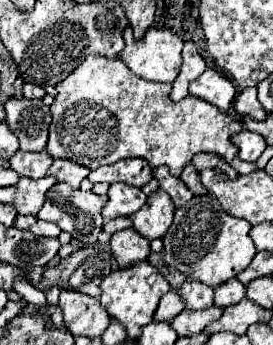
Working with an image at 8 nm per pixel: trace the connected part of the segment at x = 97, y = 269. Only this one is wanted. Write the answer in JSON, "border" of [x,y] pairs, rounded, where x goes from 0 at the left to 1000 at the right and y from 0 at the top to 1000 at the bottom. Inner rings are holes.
{"border":[[[289,722],[223,751],[201,774],[165,774],[150,814],[128,826],[143,843],[187,832],[260,838],[326,861],[363,861],[370,814],[407,791],[407,745],[363,722]]]}

